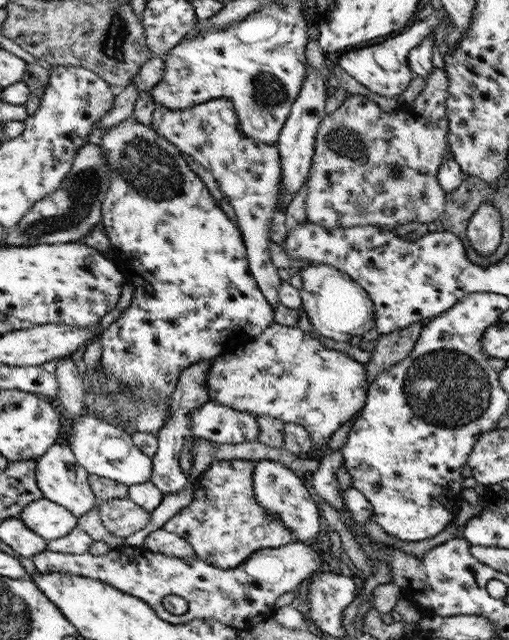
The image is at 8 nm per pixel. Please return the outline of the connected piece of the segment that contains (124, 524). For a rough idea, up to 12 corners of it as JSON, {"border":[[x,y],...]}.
{"border":[[111,499],[97,514],[111,539],[149,524],[149,511],[128,499]]}

